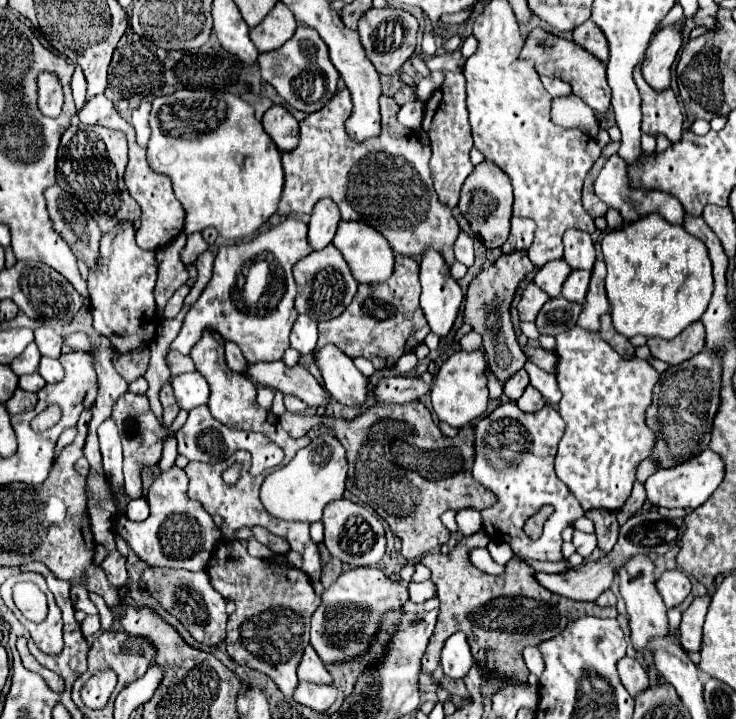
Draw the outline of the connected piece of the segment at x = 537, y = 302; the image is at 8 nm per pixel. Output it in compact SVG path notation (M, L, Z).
M531 282L531 284L523 290L521 300L519 300L519 304L517 304L519 318L533 322L535 316L537 316L537 312L541 310L541 306L543 306L547 300L549 300L549 296Z

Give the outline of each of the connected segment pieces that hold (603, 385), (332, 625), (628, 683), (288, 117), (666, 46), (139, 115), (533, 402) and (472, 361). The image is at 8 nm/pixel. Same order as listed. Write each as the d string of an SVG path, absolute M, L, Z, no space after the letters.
M573 326L555 338L557 356L557 380L563 392L559 402L559 414L567 424L567 430L559 442L559 452L555 460L557 476L567 484L571 494L579 500L583 510L603 508L617 512L627 502L633 482L637 480L637 466L651 456L657 434L645 424L645 412L653 402L653 388L659 380L659 372L641 358L625 360L621 358L599 332L589 332L581 326Z
M363 566L349 570L341 574L329 590L323 592L321 606L311 618L311 646L325 664L363 654L379 628L381 616L387 610L401 610L407 600L407 588L387 578L379 568Z
M629 656L621 658L617 662L617 672L619 672L621 684L627 688L627 692L631 696L635 696L637 692L641 692L649 686L649 678L647 678L643 666L635 658L629 658Z
M273 106L265 112L263 128L273 138L281 152L293 150L299 142L299 122L283 106Z
M677 24L663 26L651 40L649 52L641 64L643 76L653 90L665 90L671 82L671 66L681 50L683 34Z
M143 100L131 114L131 124L137 130L137 142L145 148L149 140L149 112L151 112L151 102Z
M527 386L523 396L517 400L517 406L523 410L523 412L537 412L545 406L545 400L543 396L539 394L539 390L535 390L533 386Z
M483 350L475 352L455 352L437 372L431 388L431 404L441 422L447 422L453 428L463 428L475 418L483 416L487 410L489 392L487 392L487 376L485 376L485 360Z

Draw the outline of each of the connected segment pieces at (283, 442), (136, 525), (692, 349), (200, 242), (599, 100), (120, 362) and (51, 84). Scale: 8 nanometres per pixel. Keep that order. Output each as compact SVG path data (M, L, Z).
M205 328L201 340L193 346L191 350L191 356L197 364L197 370L205 376L205 380L209 382L211 386L211 396L209 396L209 410L211 414L225 426L229 428L239 428L239 430L253 430L253 432L261 432L265 434L269 440L273 440L281 450L285 450L285 460L283 464L287 464L295 454L297 450L305 448L309 444L309 438L303 436L299 440L293 440L281 426L279 426L279 420L273 412L269 410L263 410L257 400L255 400L255 394L257 394L257 386L243 374L237 374L233 372L227 362L225 362L225 348L223 348L223 340L217 340L213 338L213 332L211 328Z
M173 468L169 472L161 472L147 492L147 502L151 506L149 518L145 522L131 522L125 518L121 518L119 524L115 522L115 532L119 530L119 534L143 562L165 568L185 568L193 572L207 568L213 548L217 548L221 540L221 532L211 514L197 500L187 496L187 482L189 478L185 470Z
M701 322L691 324L681 336L675 340L661 340L661 338L649 338L647 346L651 350L653 358L659 358L671 366L681 364L689 360L691 356L705 350L705 326Z
M201 232L189 234L189 238L187 238L187 246L185 246L183 252L181 252L181 262L183 262L185 266L193 264L193 262L197 260L197 256L199 256L201 252L205 252L205 250L207 250L207 242L203 240Z
M531 32L525 40L525 48L521 50L521 56L525 56L525 60L533 60L537 64L539 76L561 78L563 82L567 82L573 88L573 92L579 98L583 98L595 112L605 114L609 110L611 88L609 88L607 76L605 76L607 66L601 60L597 60L593 54L585 52L581 46L561 40L549 32Z
M147 345L139 352L129 354L116 354L113 365L117 372L129 384L140 376L143 376L148 368L150 349Z
M41 72L37 76L37 108L41 114L49 118L57 118L61 114L65 96L59 76L55 72Z

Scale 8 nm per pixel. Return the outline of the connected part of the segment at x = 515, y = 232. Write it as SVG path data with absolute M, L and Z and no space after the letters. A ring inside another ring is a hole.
M513 218L511 220L511 236L503 244L503 254L515 252L515 250L527 250L533 242L533 232L535 232L535 222L527 218Z

